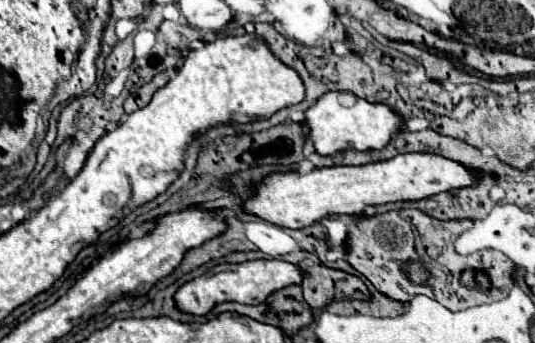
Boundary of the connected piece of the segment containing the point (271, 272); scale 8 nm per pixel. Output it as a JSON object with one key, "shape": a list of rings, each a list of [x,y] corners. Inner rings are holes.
{"shape":[[[251,260],[241,264],[219,264],[205,272],[199,278],[185,282],[173,296],[175,306],[193,316],[207,316],[221,302],[239,302],[239,304],[263,304],[269,294],[287,288],[291,284],[301,284],[301,270],[283,260]]]}

